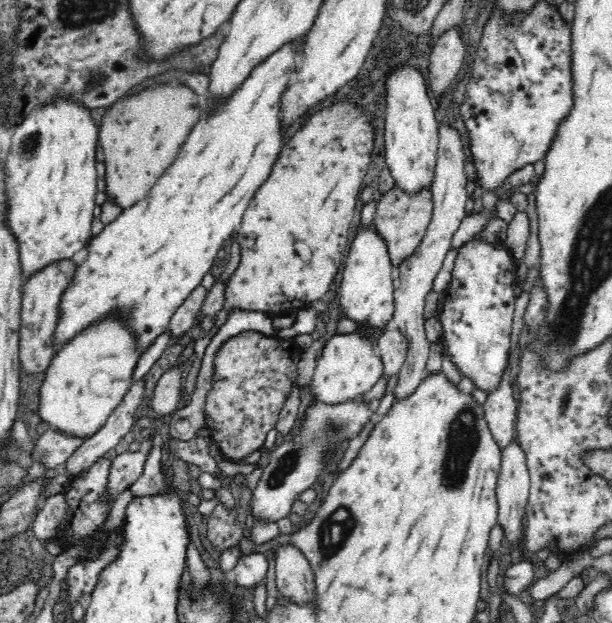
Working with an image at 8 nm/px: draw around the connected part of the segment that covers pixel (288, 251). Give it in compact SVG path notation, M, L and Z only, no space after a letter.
M341 101L337 104L332 104L319 113L311 115L309 121L298 130L280 153L278 157L278 165L274 165L274 173L270 173L270 177L266 179L266 185L262 185L262 189L258 189L254 193L253 199L250 201L249 208L244 213L241 224L238 227L237 242L241 247L241 260L236 269L235 274L230 276L228 281L228 287L225 291L224 307L217 313L216 322L218 325L222 325L228 317L228 311L239 305L240 309L248 311L264 311L270 316L288 315L290 311L298 310L298 307L302 307L302 303L308 303L308 301L314 301L314 299L320 299L328 289L334 286L333 281L335 274L338 273L340 265L342 265L341 259L344 259L344 251L348 249L348 234L350 233L350 225L354 221L356 214L355 208L357 205L356 195L360 193L360 185L362 185L362 179L368 171L368 163L371 161L370 155L372 155L372 147L374 147L374 129L372 123L368 121L366 113L362 113L362 107L348 103L348 101Z

